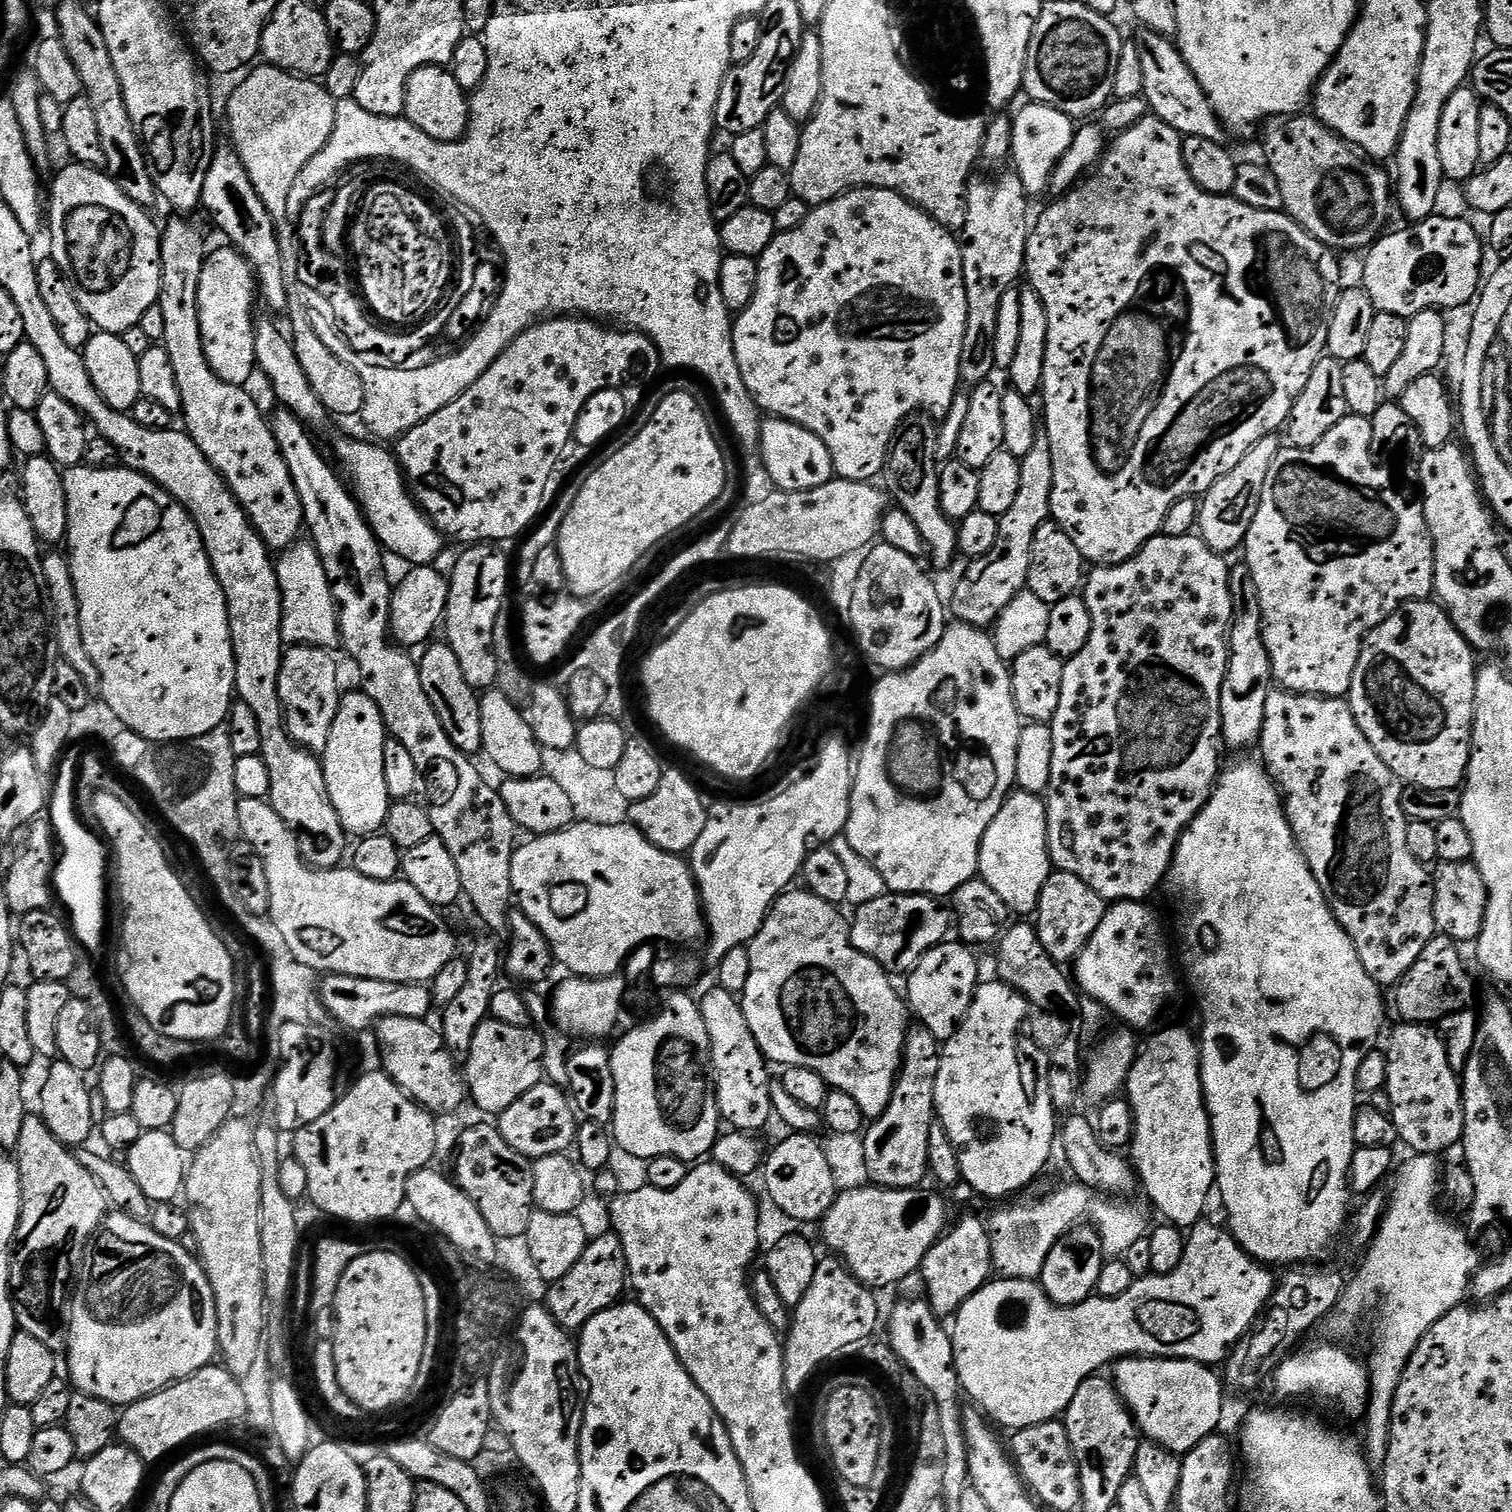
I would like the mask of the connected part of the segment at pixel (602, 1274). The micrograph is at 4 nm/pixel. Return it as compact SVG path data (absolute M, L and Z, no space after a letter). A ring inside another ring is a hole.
M614 1234L589 1239L582 1258L578 1258L570 1274L551 1281L546 1307L565 1330L579 1330L594 1318L594 1314L617 1303L623 1297L620 1295L624 1292L624 1284L626 1288L629 1280L628 1263L620 1239Z

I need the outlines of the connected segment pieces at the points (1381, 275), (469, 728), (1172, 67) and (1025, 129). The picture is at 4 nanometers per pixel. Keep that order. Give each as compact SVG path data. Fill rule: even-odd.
M1433 214L1415 226L1408 226L1412 228L1402 229L1401 232L1389 231L1367 249L1362 287L1370 294L1370 302L1374 302L1377 312L1411 318L1420 312L1460 308L1468 303L1471 305L1477 299L1482 288L1480 267L1484 264L1485 241L1484 244L1480 241L1480 236L1470 221L1459 220L1456 216L1440 215Z
M447 642L431 644L423 649L424 657L419 657L418 660L426 698L430 698L430 706L434 706L438 718L442 718L442 726L446 726L446 734L450 734L450 742L454 742L454 746L458 746L458 750L463 752L479 753L484 743L480 696L477 689L472 688L470 682L466 682L466 674L462 674L462 666L458 666L458 654L454 654Z
M1140 30L1137 33L1134 40L1140 45L1142 58L1142 95L1148 101L1149 113L1166 122L1166 126L1174 126L1174 130L1178 130L1183 137L1210 138L1210 142L1227 145L1229 133L1216 116L1214 106L1210 106L1198 78L1194 78L1179 47L1169 37L1156 32Z
M1028 102L1025 105L1017 116L1011 117L1012 155L1010 164L1029 197L1036 198L1044 191L1046 193L1049 191L1052 172L1058 166L1063 155L1070 150L1072 139L1075 138L1078 128L1073 117L1067 116L1054 106L1035 102Z

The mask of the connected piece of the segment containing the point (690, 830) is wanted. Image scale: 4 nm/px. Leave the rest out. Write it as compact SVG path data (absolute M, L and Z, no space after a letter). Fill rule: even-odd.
M669 767L665 771L662 782L658 782L658 790L650 794L650 798L634 800L628 806L628 823L645 836L654 846L667 852L677 854L691 853L692 848L702 838L702 830L708 821L709 809L704 808L704 800L692 780L684 772Z

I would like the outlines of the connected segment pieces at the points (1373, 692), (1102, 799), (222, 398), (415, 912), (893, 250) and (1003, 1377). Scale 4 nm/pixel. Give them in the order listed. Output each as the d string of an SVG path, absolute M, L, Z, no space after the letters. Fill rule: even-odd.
M1409 600L1397 612L1387 616L1387 618L1378 625L1373 632L1364 637L1364 645L1360 647L1360 657L1358 666L1354 670L1352 685L1346 697L1348 705L1352 707L1354 718L1366 734L1370 746L1390 766L1390 770L1405 785L1416 784L1420 788L1429 788L1430 790L1446 790L1447 788L1460 788L1464 782L1464 774L1468 771L1468 760L1472 757L1472 720L1476 716L1476 669L1478 660L1474 655L1474 649L1464 636L1456 629L1454 622L1448 617L1447 612L1439 603L1427 600Z
M1199 535L1155 536L1140 547L1140 553L1121 564L1096 566L1087 573L1082 595L1090 610L1092 629L1086 646L1064 665L1062 698L1058 698L1058 714L1054 714L1052 737L1054 758L1050 762L1050 782L1046 793L1048 806L1048 853L1057 872L1074 874L1082 878L1094 894L1106 902L1117 900L1147 901L1156 887L1165 883L1172 855L1180 836L1192 824L1193 818L1206 806L1212 789L1222 771L1220 748L1220 699L1222 686L1228 673L1228 631L1232 629L1232 591L1230 590L1230 564L1225 557L1200 539Z
M172 218L168 225L163 225L162 239L160 242L160 264L163 266L162 282L160 283L160 298L158 307L164 311L166 330L162 341L163 348L170 354L174 362L174 370L178 374L178 388L182 390L182 406L184 407L182 419L183 427L199 448L202 454L212 465L217 468L220 475L236 495L236 501L244 508L246 515L252 519L253 526L264 543L272 550L291 548L297 543L296 536L305 527L302 502L298 498L298 490L290 478L290 470L286 470L286 462L280 453L278 442L272 433L272 425L267 415L260 413L258 405L252 401L252 396L247 387L238 384L222 382L214 374L204 357L202 334L200 333L200 311L198 310L198 286L202 278L206 247L204 236L196 224L191 224L188 218Z
M241 799L240 805L238 806L238 822L240 823L240 835L243 843L248 843L245 845L251 851L255 852L258 858L262 858L262 866L266 866L266 882L270 882L268 916L274 926L278 928L279 933L283 935L283 941L286 942L286 945L290 946L290 951L298 963L304 963L306 966L312 967L317 974L357 976L358 978L374 978L382 982L427 985L436 977L438 970L442 970L442 966L446 966L446 962L450 962L457 955L456 940L452 937L452 932L448 929L447 922L440 917L443 916L441 909L436 908L430 902L426 902L426 898L422 898L422 894L418 894L418 890L414 890L414 886L410 886L407 880L403 878L397 878L395 880L366 878L362 874L358 874L356 869L351 866L341 866L339 868L312 867L311 864L308 864L304 860L304 856L298 850L296 835L289 830L286 822L282 822L282 818L278 818L278 810L274 810L274 806L268 803L267 799Z
M858 188L851 192L845 192L842 196L836 196L830 202L825 204L817 204L811 209L806 218L806 222L802 222L802 226L794 226L794 230L786 230L785 232L777 232L775 238L770 242L770 246L766 246L766 250L758 257L760 266L760 277L758 278L758 286L754 298L750 302L750 306L744 309L735 317L732 326L732 345L736 354L736 361L740 367L742 374L742 382L746 382L746 390L750 390L750 394L756 400L761 410L769 417L789 420L798 426L802 426L806 430L810 430L814 434L818 434L818 438L822 438L822 442L826 446L826 450L830 450L832 455L832 464L836 468L836 476L841 480L858 480L872 482L883 473L884 466L888 462L888 453L891 449L893 439L897 428L907 416L911 416L913 412L921 410L928 413L933 418L944 418L954 402L955 394L961 387L960 363L962 362L962 342L966 338L966 318L968 317L968 303L966 302L966 286L964 285L964 250L959 239L956 240L951 231L945 228L923 212L921 208L917 208L906 199L905 196L899 196L897 192L891 192L885 188Z
M1201 1222L1191 1229L1184 1245L1184 1257L1180 1265L1172 1272L1164 1276L1155 1274L1141 1275L1118 1298L1104 1298L1099 1294L1094 1294L1088 1300L1083 1300L1081 1304L1075 1304L1067 1308L1061 1304L1055 1304L1051 1296L1048 1295L1045 1285L1036 1280L1010 1280L1007 1278L993 1278L987 1284L982 1286L973 1296L966 1301L954 1317L954 1323L951 1325L950 1335L952 1345L954 1346L954 1362L956 1363L956 1373L960 1379L960 1387L973 1400L971 1402L977 1409L983 1411L989 1421L1001 1424L1007 1430L1025 1428L1026 1426L1038 1426L1042 1422L1051 1420L1060 1420L1065 1410L1070 1406L1078 1386L1086 1382L1086 1378L1103 1373L1104 1367L1115 1365L1117 1360L1124 1359L1125 1356L1154 1356L1161 1360L1193 1360L1199 1364L1209 1366L1220 1366L1227 1361L1229 1354L1240 1340L1244 1339L1252 1331L1254 1325L1261 1319L1262 1313L1268 1307L1268 1300L1272 1297L1278 1283L1277 1277L1272 1277L1267 1267L1261 1264L1259 1260L1249 1256L1242 1250L1242 1246L1234 1239L1231 1232L1223 1227L1215 1228L1209 1222Z

